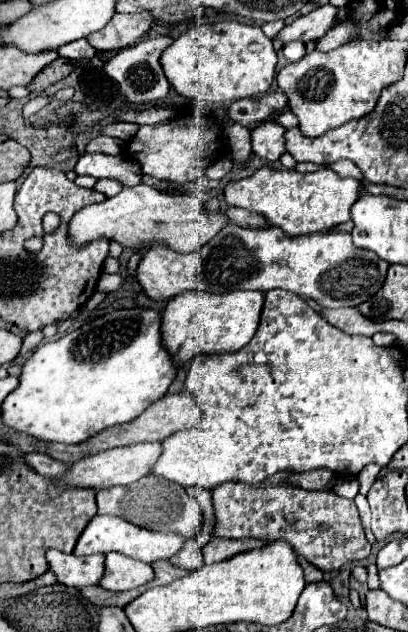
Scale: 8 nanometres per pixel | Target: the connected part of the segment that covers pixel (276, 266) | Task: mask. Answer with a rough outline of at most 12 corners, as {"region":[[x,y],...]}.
{"region":[[223,228],[191,254],[147,250],[151,300],[289,290],[359,306],[389,264],[349,232]]}

